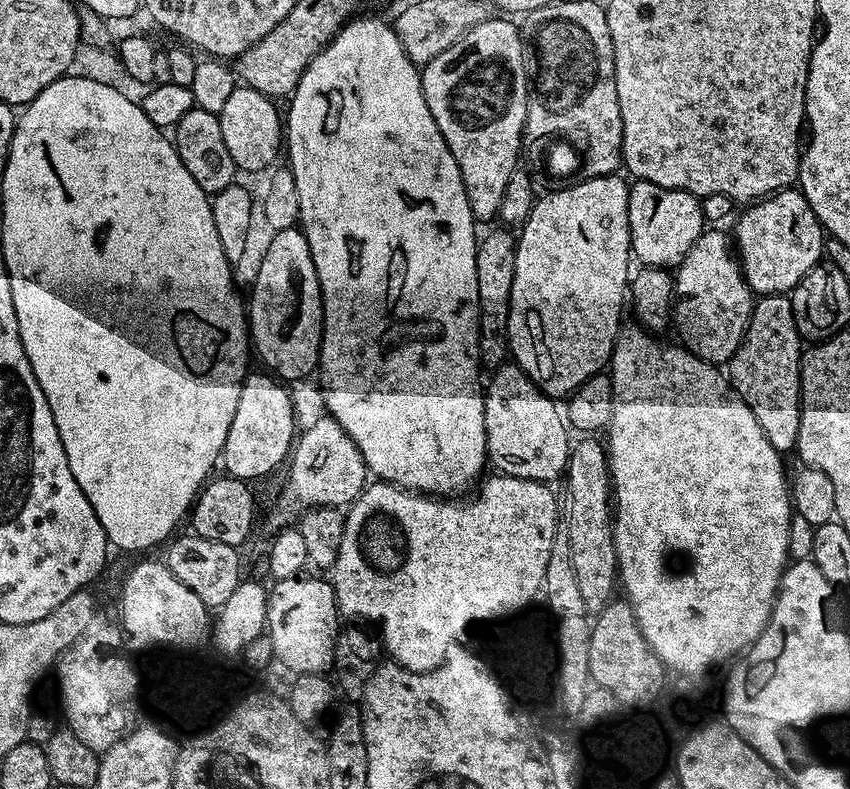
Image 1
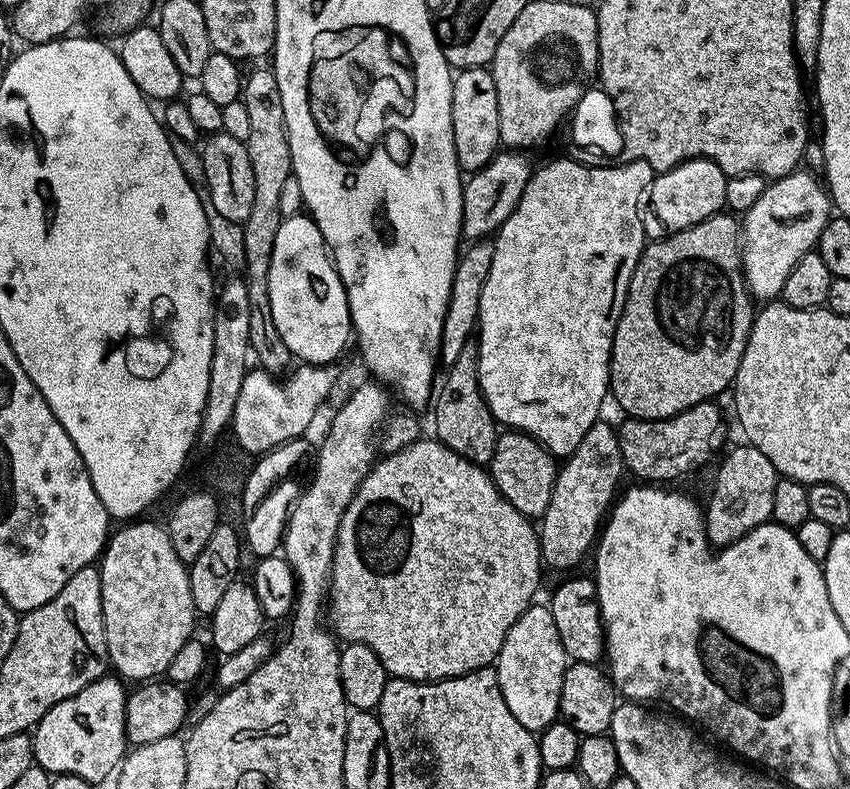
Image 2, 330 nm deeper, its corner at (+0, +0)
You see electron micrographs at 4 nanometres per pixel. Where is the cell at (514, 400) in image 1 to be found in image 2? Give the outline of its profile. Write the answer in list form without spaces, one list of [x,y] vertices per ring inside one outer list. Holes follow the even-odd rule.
[[[504,430],[496,437],[494,458],[490,465],[490,475],[506,502],[529,518],[543,518],[558,471],[557,457],[545,450],[533,436],[524,432]]]

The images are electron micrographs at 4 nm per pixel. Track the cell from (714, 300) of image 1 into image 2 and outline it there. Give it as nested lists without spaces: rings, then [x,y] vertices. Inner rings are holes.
[[[797,170],[788,176],[771,181],[765,187],[762,198],[750,206],[750,210],[742,216],[742,247],[740,262],[744,266],[744,280],[753,297],[760,302],[772,302],[783,293],[786,278],[790,278],[790,270],[794,270],[794,262],[802,258],[802,254],[813,251],[820,235],[834,212],[834,205],[829,197],[827,187],[820,184],[815,175],[807,170]]]

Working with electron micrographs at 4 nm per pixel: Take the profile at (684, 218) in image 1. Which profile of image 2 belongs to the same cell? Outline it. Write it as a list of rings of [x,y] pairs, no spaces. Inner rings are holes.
[[[687,160],[676,168],[659,173],[652,187],[644,193],[640,221],[644,235],[659,238],[665,233],[681,232],[706,218],[717,215],[725,207],[727,176],[713,160]]]

